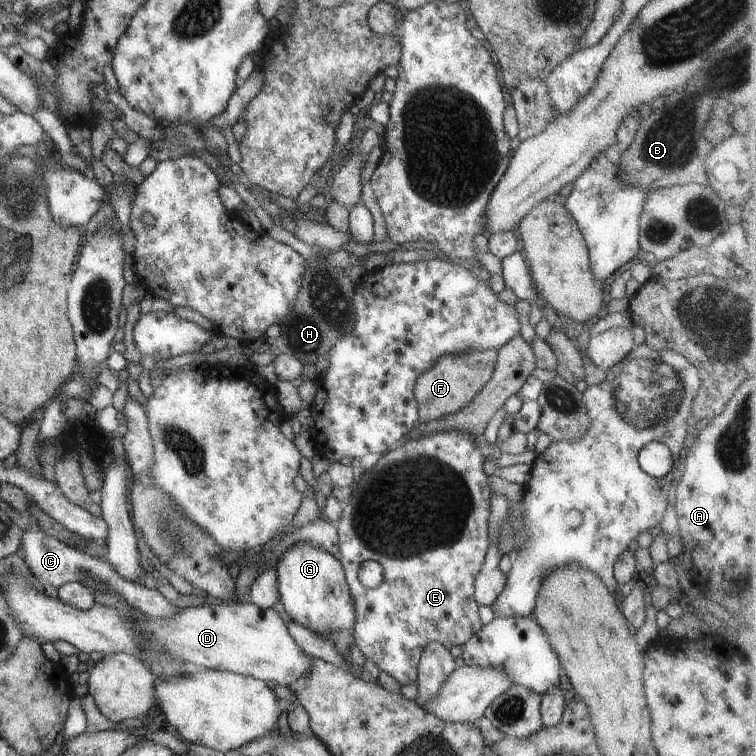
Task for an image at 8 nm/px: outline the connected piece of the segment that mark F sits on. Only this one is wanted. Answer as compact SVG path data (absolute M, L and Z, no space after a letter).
M473 349L456 355L438 356L431 368L425 369L414 382L413 394L418 404L417 423L426 423L462 409L491 378L497 350Z

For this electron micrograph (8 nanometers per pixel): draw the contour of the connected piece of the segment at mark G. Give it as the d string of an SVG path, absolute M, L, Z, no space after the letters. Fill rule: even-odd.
M293 543L282 552L274 569L278 600L291 620L322 639L328 638L328 634L335 631L347 631L352 634L354 608L338 559L314 544Z

